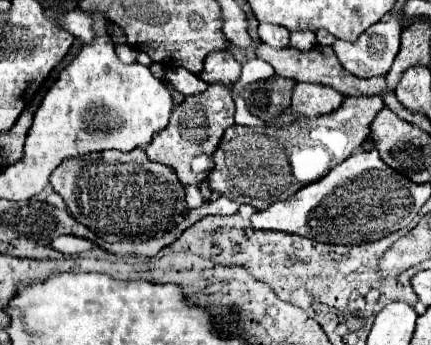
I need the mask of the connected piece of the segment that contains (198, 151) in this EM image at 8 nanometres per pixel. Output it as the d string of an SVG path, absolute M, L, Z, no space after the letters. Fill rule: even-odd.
M209 83L207 91L199 95L187 95L183 103L175 107L169 125L159 131L155 139L151 139L151 143L147 145L147 157L173 167L185 187L197 185L199 181L207 179L207 173L213 167L211 155L217 149L217 143L223 137L225 129L233 125L233 115L235 103L229 87L223 87L221 83Z

